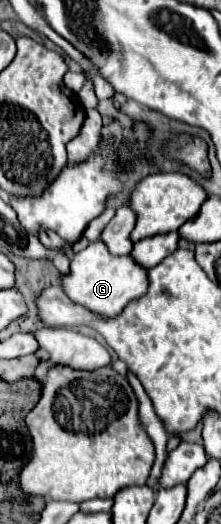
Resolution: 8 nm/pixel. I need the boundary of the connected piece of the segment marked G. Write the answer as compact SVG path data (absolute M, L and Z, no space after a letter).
M98 240L92 242L86 250L74 254L70 272L60 276L60 286L74 304L84 306L98 316L114 318L130 300L140 298L148 290L148 280L146 268L138 266L130 256L112 256L108 248Z

